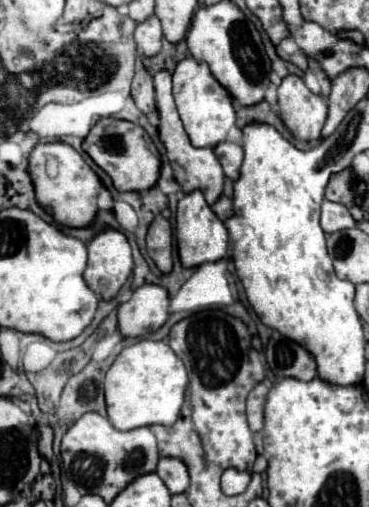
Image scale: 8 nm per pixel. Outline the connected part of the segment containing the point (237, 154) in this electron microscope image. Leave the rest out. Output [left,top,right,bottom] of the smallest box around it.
[214,142,242,182]

